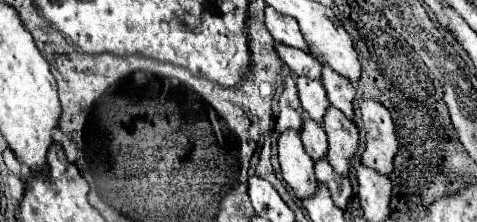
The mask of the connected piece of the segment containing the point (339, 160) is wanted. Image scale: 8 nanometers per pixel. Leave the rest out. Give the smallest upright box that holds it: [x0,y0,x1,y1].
[322,106,358,174]

